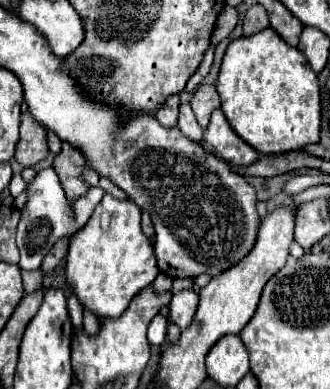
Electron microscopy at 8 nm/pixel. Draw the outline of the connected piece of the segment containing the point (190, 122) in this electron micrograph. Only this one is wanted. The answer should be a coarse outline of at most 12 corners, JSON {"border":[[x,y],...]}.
{"border":[[190,104],[178,108],[178,128],[188,138],[202,142],[198,126]]}

